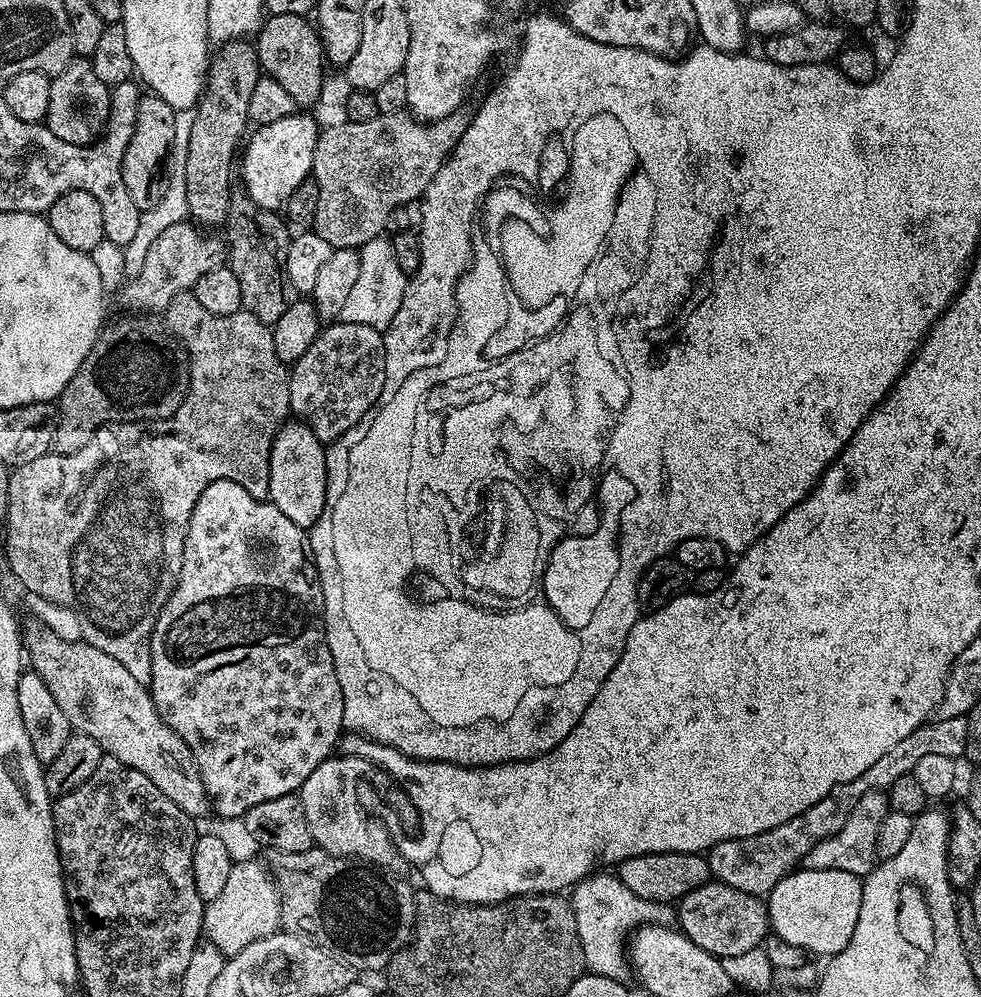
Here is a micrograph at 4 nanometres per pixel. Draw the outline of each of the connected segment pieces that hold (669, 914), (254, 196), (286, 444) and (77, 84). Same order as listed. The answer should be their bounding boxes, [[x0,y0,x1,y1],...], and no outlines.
[[570,871,674,981],[242,114,322,210],[267,422,327,530],[46,58,112,144]]

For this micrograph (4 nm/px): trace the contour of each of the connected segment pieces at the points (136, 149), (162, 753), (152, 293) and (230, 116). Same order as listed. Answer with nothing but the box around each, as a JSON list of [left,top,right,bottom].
[[122,94,177,212],[22,618,210,816],[122,222,226,313],[184,41,262,225]]

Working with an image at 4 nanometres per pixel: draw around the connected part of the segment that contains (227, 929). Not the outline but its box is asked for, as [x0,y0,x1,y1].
[203,859,281,958]

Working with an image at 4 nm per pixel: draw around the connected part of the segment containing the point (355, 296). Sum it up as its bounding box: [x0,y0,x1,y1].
[340,237,408,332]

